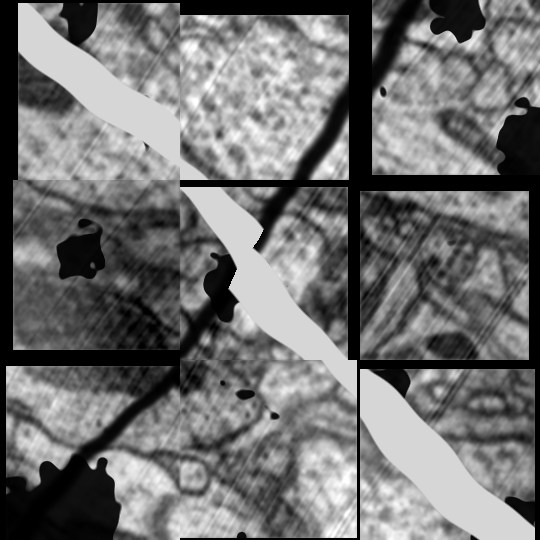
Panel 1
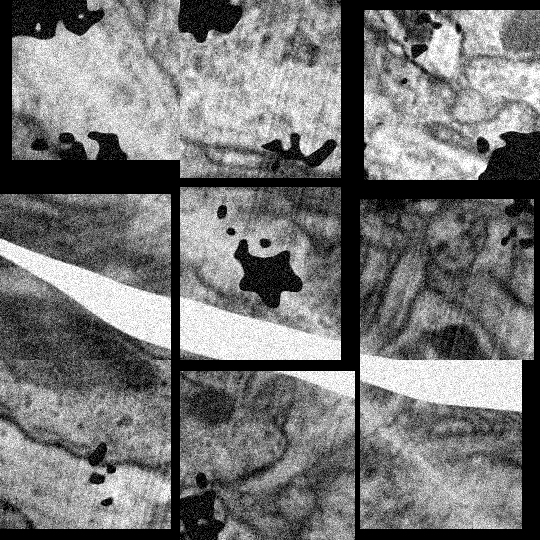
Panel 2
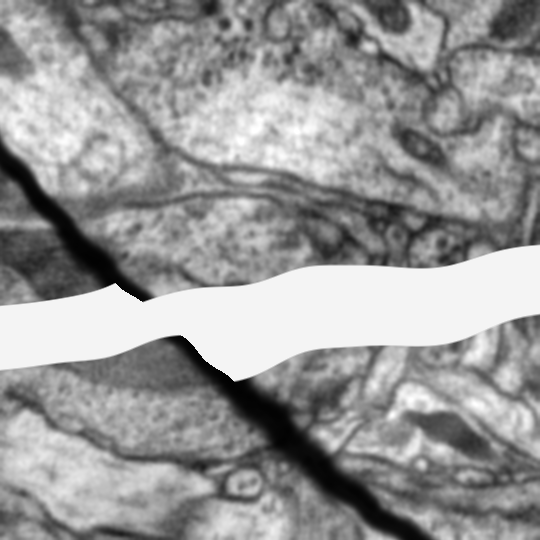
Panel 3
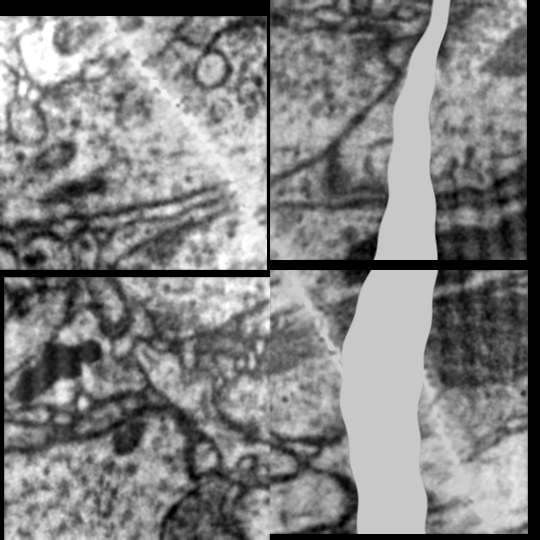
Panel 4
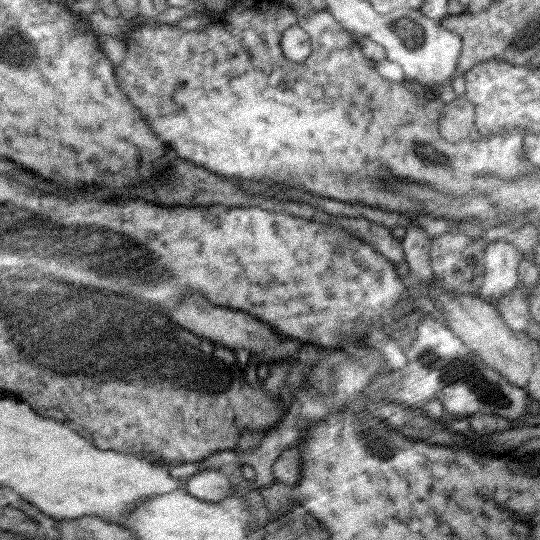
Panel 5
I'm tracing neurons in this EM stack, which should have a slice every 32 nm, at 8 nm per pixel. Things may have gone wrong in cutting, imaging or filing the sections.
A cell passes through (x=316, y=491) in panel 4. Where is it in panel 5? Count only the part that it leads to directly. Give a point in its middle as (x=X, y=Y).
(x=175, y=522)

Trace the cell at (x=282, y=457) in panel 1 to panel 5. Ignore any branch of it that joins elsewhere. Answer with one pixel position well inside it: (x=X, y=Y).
(x=286, y=471)

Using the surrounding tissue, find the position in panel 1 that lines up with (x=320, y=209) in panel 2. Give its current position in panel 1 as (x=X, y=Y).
(x=333, y=206)

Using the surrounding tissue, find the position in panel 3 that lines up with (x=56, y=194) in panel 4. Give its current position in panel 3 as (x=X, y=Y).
(x=419, y=184)

